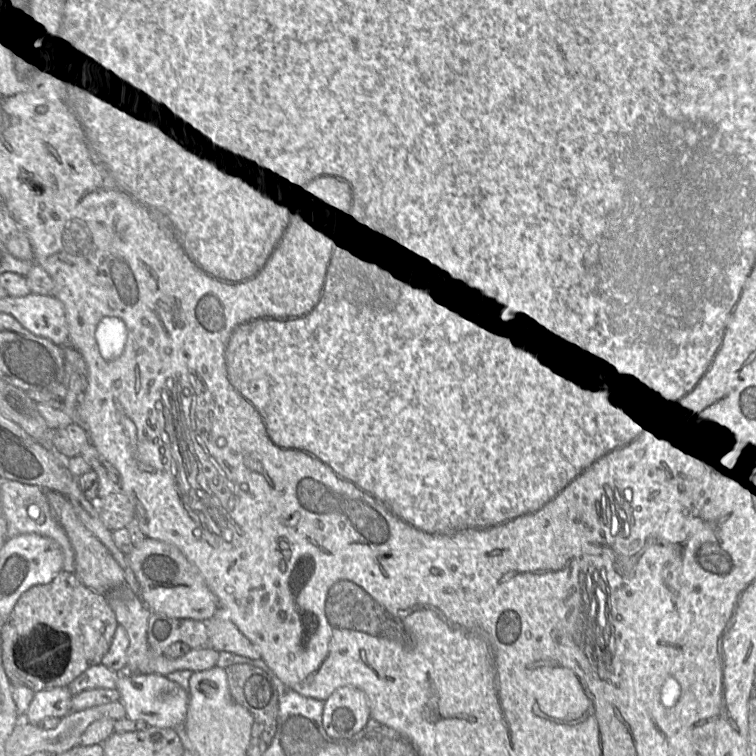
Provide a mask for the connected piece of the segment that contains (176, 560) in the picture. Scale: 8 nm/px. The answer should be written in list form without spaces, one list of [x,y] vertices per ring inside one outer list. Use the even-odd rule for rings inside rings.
[[[145,538],[127,555],[128,565],[139,584],[139,597],[153,614],[162,614],[170,618],[207,621],[219,609],[215,594],[207,586],[199,569],[191,563],[182,552],[172,544]]]

